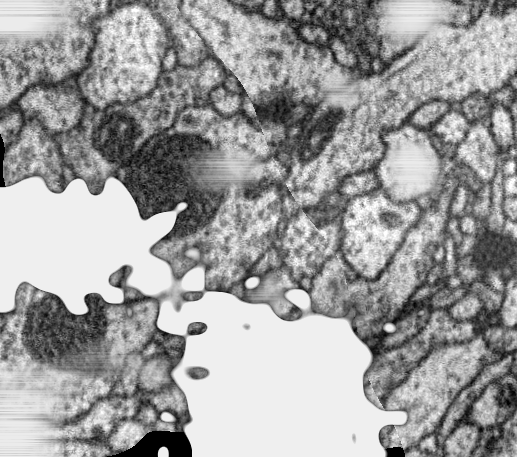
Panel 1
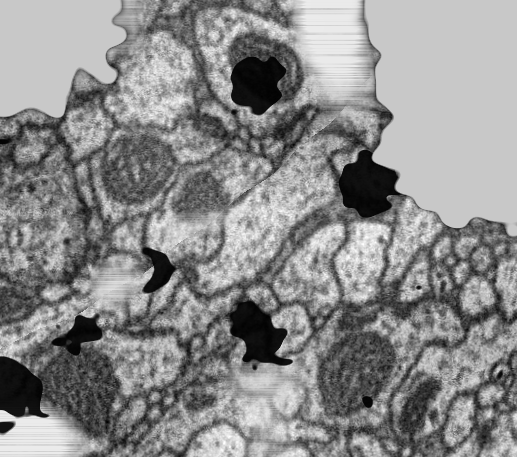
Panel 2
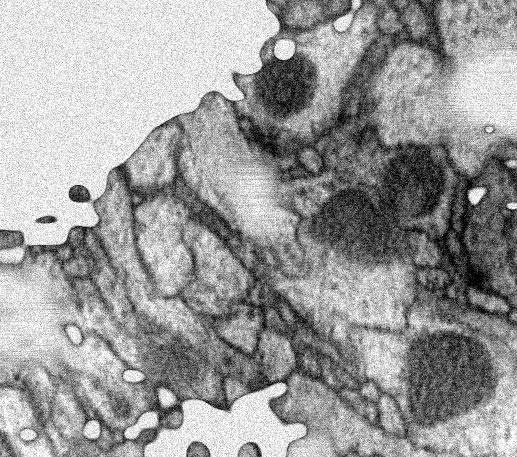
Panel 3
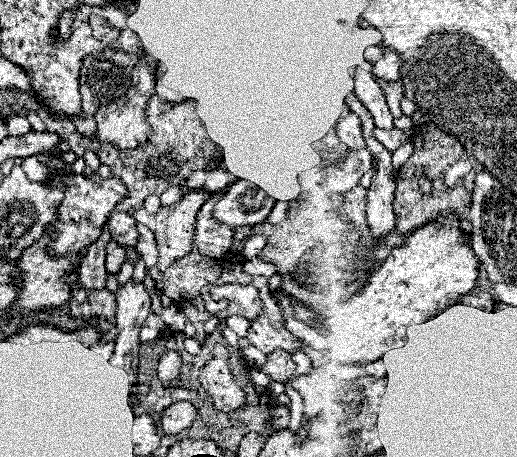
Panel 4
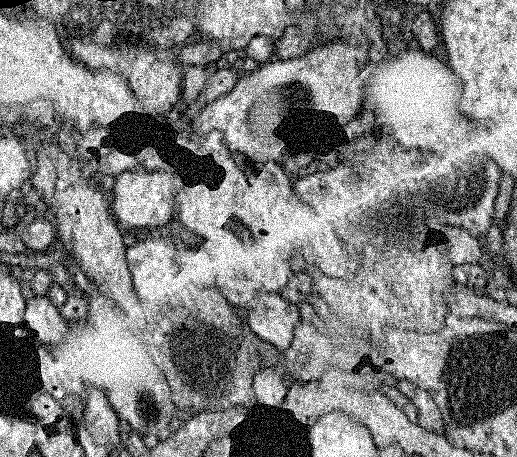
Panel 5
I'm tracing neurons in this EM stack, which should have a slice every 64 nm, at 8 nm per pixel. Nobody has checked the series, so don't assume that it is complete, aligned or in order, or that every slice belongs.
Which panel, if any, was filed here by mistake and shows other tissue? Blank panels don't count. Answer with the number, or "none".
4

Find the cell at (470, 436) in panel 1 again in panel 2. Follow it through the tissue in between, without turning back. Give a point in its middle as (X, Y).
(460, 419)

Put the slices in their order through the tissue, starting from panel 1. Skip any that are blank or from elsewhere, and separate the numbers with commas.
1, 3, 5, 2

